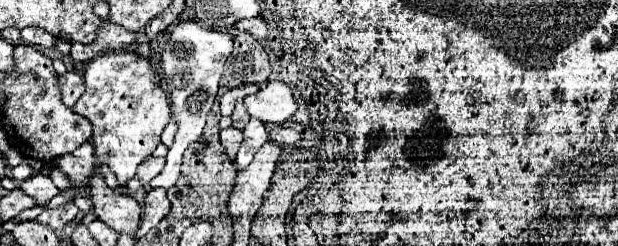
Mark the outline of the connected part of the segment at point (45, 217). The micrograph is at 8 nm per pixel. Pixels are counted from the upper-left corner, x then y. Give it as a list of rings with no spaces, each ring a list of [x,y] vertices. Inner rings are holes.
[[[68,202],[68,204],[64,204],[64,206],[54,208],[54,210],[46,208],[34,222],[44,224],[44,226],[50,228],[50,230],[62,230],[70,220],[74,220],[74,218],[78,216],[78,212],[80,212],[78,206],[76,206],[74,202]]]

